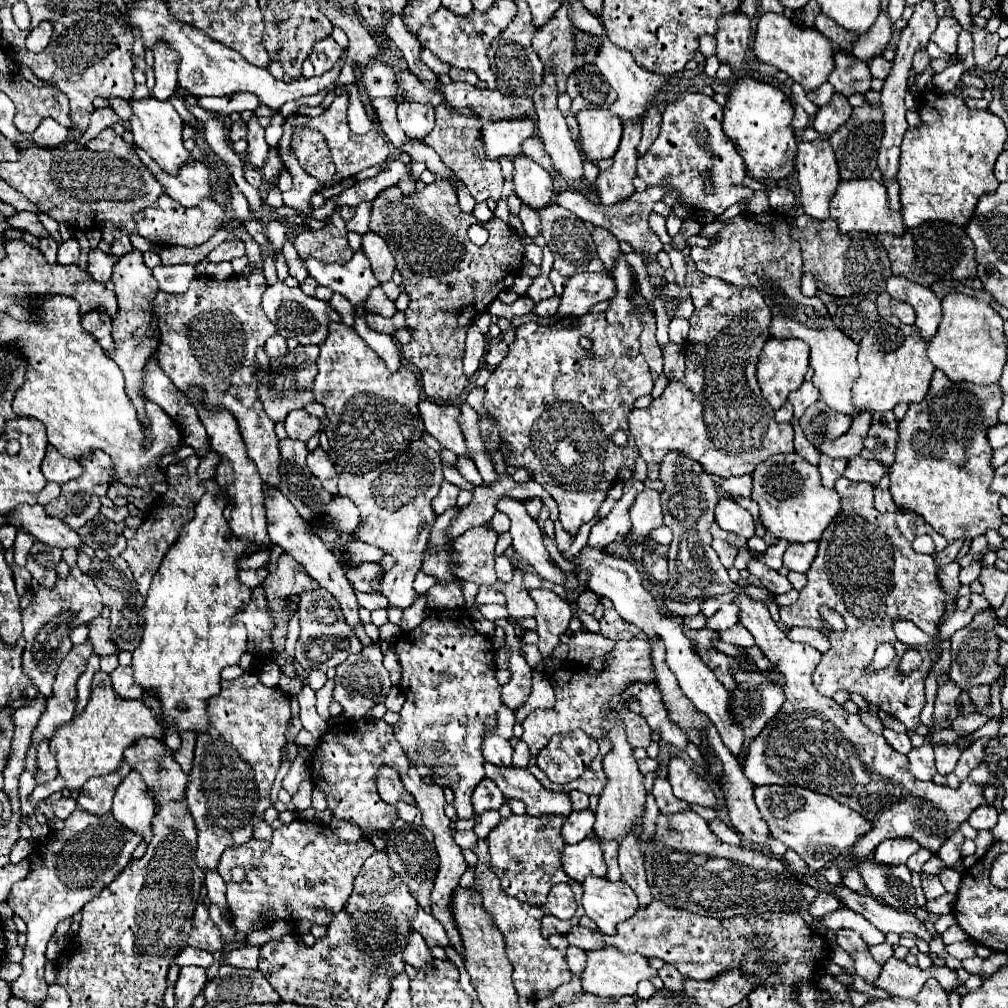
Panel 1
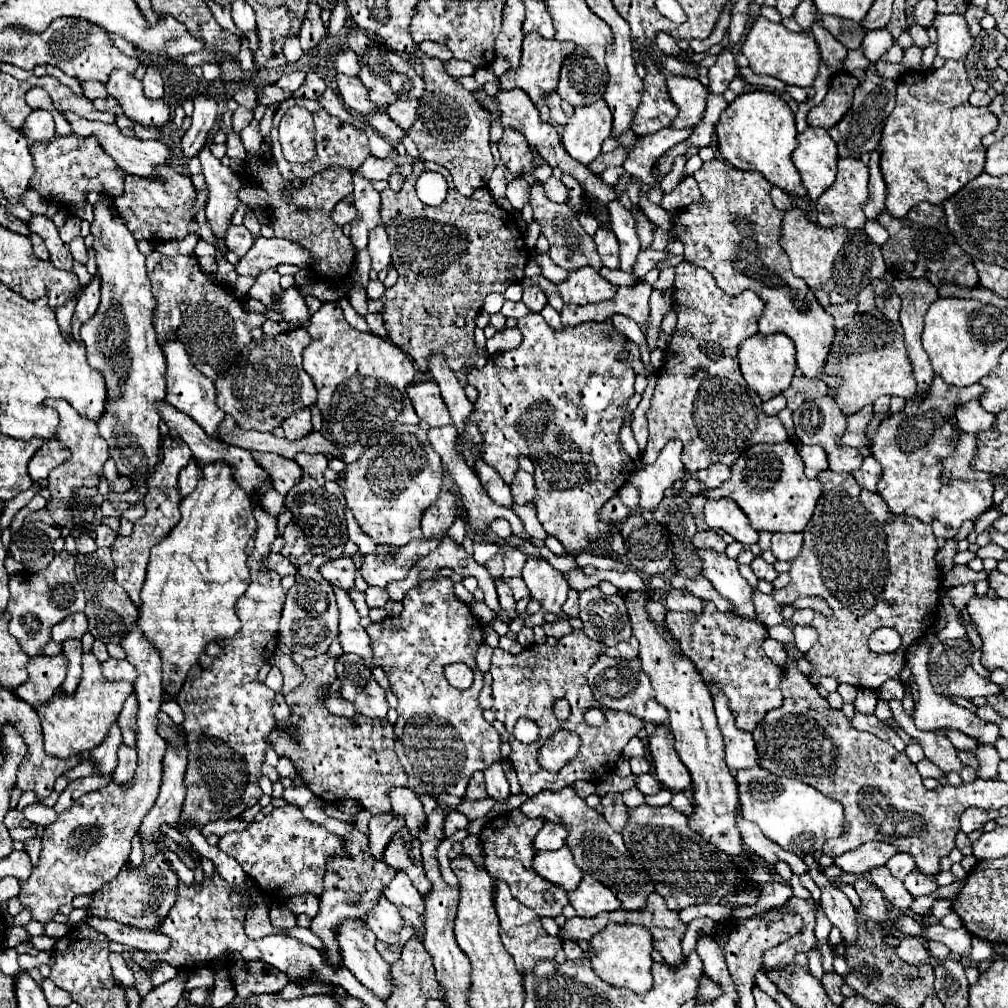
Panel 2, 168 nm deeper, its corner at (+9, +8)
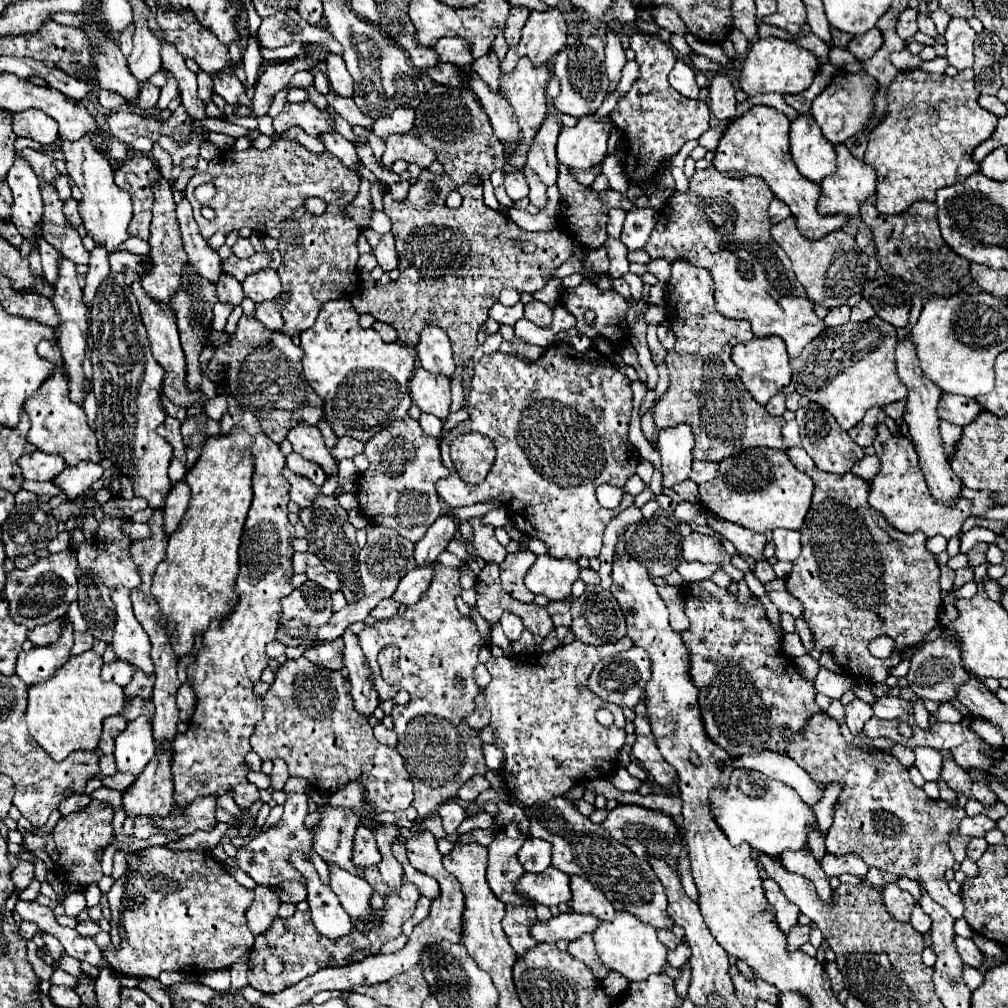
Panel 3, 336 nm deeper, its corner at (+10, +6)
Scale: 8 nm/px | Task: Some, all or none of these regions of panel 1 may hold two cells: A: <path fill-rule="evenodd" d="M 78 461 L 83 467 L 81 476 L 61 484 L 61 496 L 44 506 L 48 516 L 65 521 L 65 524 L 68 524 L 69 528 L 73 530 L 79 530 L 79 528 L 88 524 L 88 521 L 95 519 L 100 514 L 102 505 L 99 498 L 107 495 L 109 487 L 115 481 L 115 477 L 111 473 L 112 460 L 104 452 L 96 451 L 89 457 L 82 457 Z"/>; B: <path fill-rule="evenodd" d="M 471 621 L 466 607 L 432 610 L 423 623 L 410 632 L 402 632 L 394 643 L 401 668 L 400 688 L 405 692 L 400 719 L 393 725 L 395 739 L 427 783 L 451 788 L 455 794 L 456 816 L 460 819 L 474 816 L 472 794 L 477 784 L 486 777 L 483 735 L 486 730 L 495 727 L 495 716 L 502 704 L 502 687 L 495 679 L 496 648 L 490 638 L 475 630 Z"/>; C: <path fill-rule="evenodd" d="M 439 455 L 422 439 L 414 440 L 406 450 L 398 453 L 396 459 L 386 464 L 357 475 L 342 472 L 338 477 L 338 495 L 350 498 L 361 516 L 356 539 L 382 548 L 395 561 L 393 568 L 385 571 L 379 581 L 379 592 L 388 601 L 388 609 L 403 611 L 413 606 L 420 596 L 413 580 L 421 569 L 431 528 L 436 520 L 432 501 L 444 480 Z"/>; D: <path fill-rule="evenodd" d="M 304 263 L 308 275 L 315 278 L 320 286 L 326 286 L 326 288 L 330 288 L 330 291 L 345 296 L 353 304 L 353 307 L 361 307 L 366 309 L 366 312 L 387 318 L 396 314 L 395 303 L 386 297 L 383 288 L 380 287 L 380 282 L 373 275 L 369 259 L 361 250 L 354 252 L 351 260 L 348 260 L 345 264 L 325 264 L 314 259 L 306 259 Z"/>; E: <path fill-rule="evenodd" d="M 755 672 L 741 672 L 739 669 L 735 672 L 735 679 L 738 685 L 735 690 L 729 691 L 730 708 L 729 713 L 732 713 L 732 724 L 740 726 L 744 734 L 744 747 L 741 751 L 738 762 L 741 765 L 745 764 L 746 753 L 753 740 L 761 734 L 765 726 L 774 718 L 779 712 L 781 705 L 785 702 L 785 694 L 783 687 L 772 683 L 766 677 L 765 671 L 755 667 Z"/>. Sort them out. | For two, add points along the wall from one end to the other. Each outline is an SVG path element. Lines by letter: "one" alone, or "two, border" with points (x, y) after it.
A: one
B: one
C: one
D: two, border (379, 287), (375, 287), (366, 297), (366, 308)
E: one

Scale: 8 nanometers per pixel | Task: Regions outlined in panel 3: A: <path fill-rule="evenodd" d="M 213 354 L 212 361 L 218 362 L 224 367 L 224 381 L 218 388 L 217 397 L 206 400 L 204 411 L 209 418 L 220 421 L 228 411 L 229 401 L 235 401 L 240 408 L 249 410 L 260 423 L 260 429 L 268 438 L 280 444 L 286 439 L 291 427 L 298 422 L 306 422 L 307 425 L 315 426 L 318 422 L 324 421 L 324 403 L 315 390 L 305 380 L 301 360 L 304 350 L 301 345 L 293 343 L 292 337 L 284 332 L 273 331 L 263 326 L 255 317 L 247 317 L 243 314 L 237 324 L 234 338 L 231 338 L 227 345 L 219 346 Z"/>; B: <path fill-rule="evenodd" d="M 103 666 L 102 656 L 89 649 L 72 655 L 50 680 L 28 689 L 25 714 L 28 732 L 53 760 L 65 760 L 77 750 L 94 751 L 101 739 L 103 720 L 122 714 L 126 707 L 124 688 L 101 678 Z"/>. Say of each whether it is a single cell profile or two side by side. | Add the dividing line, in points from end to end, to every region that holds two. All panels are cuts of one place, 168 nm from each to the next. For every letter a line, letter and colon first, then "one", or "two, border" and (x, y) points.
A: one
B: one

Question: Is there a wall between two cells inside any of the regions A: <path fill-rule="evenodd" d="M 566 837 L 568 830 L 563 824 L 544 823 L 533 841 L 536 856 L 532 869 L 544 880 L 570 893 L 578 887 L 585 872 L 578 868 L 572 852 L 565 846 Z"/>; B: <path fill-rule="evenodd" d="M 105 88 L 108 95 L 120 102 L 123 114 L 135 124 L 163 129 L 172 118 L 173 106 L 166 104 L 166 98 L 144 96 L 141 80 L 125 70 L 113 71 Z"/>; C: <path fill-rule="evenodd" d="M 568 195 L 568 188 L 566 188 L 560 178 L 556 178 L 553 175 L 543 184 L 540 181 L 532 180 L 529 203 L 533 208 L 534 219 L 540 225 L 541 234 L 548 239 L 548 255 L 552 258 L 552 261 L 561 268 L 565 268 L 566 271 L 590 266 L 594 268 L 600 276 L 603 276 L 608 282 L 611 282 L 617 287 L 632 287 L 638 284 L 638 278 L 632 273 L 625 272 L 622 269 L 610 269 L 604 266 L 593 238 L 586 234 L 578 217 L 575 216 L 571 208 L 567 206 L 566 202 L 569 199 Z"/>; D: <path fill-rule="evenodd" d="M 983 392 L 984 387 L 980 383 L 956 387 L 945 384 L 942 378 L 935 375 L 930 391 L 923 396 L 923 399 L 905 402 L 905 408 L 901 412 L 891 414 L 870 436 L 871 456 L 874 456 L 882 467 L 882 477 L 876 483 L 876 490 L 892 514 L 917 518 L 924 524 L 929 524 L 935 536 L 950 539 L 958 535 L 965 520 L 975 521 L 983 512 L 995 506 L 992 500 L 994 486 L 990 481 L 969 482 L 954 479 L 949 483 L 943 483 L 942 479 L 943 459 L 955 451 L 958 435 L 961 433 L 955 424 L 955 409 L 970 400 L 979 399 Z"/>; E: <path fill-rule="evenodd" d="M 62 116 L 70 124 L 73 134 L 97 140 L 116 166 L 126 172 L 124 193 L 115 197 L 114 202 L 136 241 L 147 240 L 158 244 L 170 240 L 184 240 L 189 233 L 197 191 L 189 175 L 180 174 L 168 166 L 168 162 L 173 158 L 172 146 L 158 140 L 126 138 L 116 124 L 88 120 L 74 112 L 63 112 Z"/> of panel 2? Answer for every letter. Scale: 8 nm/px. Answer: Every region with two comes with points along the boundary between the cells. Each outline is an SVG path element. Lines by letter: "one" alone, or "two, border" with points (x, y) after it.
A: two, border (564, 846), (550, 850), (536, 853)
B: one
C: two, border (543, 184), (543, 190), (549, 199), (557, 203), (565, 203)
D: one
E: two, border (167, 165), (161, 164), (158, 166), (151, 176), (142, 177), (130, 173), (126, 174)

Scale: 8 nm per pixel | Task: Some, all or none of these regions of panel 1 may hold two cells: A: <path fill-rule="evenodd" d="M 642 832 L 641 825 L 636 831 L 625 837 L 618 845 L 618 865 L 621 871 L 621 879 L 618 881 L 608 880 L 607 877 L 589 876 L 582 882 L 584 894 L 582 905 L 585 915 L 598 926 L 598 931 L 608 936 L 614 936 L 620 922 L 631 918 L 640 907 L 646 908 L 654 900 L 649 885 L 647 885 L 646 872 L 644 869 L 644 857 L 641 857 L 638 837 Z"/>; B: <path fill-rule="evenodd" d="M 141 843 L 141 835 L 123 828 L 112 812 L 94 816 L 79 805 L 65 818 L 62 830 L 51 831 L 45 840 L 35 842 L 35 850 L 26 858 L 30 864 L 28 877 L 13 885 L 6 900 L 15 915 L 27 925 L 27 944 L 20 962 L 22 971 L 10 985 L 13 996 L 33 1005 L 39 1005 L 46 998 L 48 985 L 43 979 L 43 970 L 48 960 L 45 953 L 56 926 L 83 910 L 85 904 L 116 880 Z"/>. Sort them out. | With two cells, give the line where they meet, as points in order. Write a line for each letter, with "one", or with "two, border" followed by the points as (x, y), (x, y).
A: two, border (622, 881), (634, 892), (639, 907)
B: one

